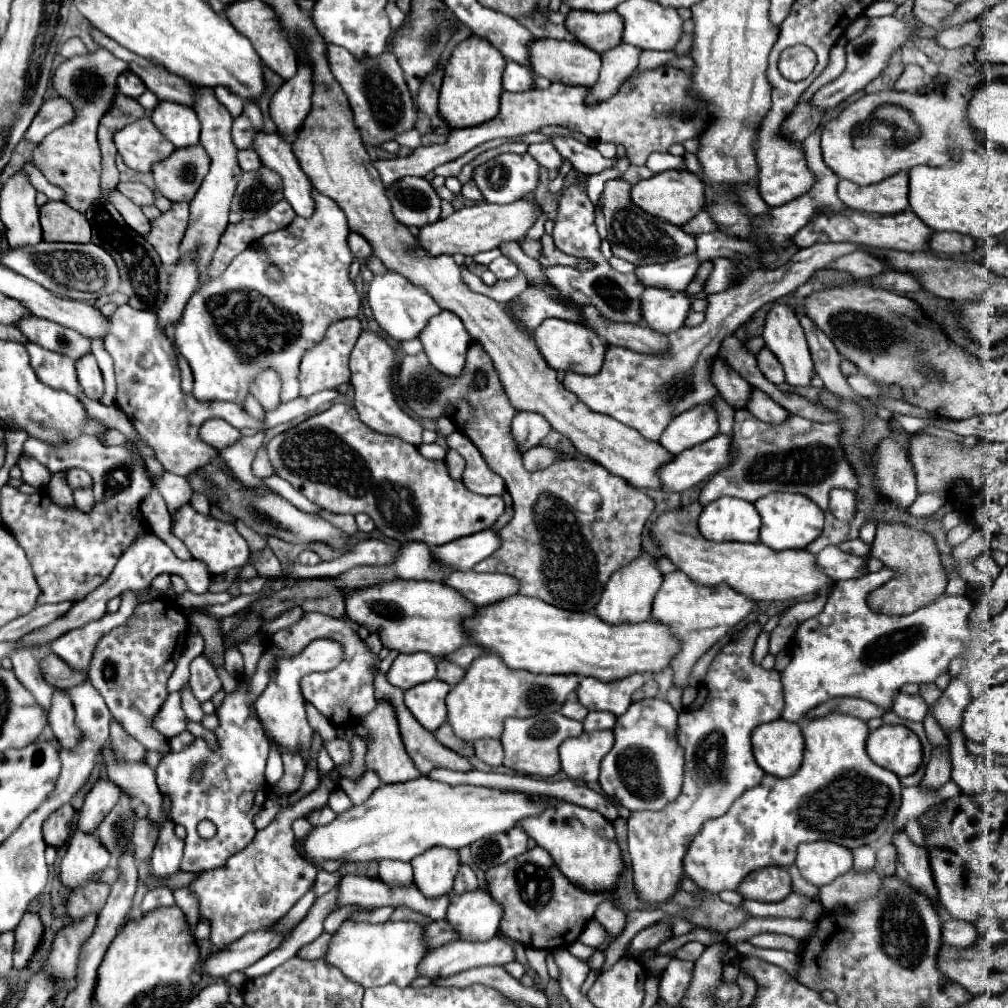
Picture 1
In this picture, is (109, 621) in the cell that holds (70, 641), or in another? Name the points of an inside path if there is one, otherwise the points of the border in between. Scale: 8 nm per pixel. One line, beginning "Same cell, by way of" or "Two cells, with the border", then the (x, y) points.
Same cell, by way of (81, 645)

